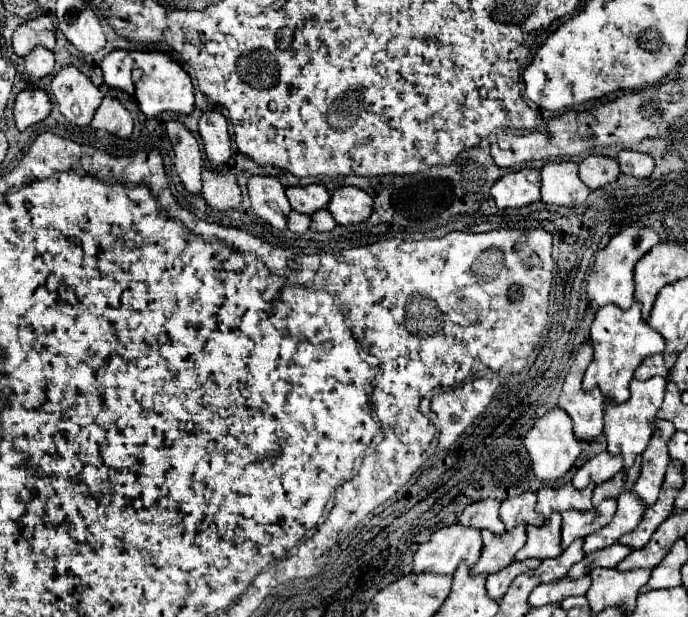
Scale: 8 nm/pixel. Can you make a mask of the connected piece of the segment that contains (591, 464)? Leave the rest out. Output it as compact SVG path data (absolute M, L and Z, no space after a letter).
M600 452L576 470L572 484L578 490L586 488L588 484L598 486L598 484L614 478L620 470L622 470L622 458L612 458L608 452Z

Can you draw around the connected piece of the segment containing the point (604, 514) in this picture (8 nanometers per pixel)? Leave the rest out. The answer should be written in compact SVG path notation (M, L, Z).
M602 502L598 510L582 512L566 512L562 514L562 548L566 550L576 538L584 538L604 528L616 512L616 502Z

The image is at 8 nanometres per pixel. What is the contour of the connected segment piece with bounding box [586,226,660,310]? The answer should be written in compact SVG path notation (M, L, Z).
M624 228L622 232L618 232L604 250L598 252L596 256L596 262L594 262L594 268L592 268L592 274L588 278L588 286L586 286L586 294L588 294L588 300L592 304L596 304L596 308L602 308L606 304L614 304L618 306L620 310L628 310L634 302L634 266L636 262L650 252L652 246L656 246L660 240L658 240L658 234L650 228Z

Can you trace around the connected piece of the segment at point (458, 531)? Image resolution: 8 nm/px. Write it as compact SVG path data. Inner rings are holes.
M458 524L446 526L430 536L414 554L414 574L454 574L460 562L474 566L480 558L480 530L470 530Z

